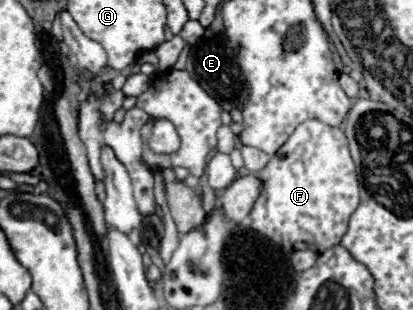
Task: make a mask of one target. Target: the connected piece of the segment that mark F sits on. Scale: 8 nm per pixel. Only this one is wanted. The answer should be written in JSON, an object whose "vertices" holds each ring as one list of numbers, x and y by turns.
{"vertices":[[320,120,302,122,288,142,270,158,266,168,258,172,258,178,264,182,264,188,250,212,252,230,264,234,284,250,292,250,296,244,306,244,306,248,322,254,326,248,340,244,346,234,348,220,358,208,356,168,348,150,346,134,340,128,328,126]]}

